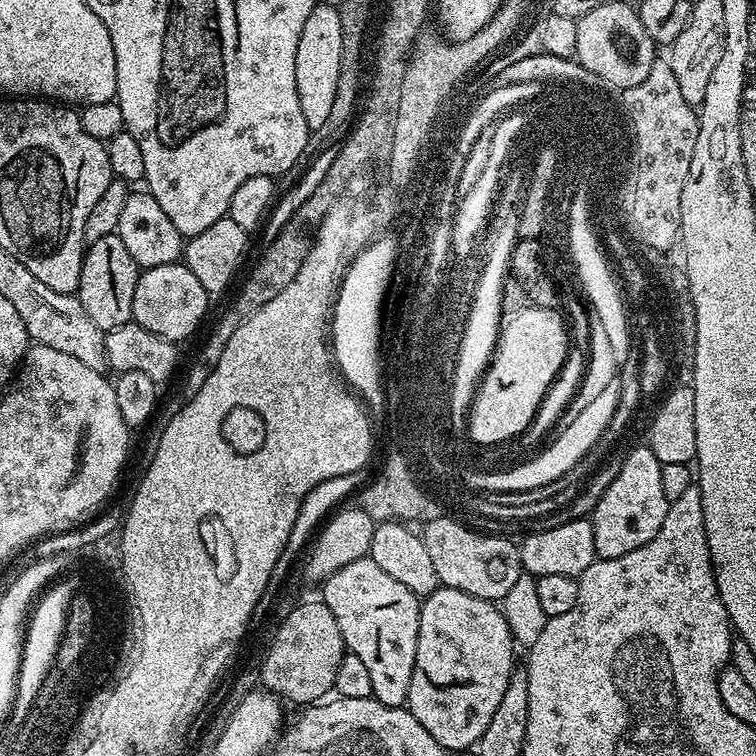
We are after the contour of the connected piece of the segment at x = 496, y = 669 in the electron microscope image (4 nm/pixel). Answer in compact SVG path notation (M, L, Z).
M443 586L437 588L429 596L423 597L420 606L420 621L418 622L418 654L414 658L414 674L410 678L410 690L408 691L406 707L408 711L414 714L414 718L418 718L418 722L422 722L422 726L426 726L426 730L430 730L432 737L445 750L452 750L452 748L471 749L482 738L482 730L486 730L486 726L490 726L490 718L494 718L494 710L498 710L498 702L502 702L502 694L506 694L506 686L512 680L514 671L512 641L514 641L514 635L511 626L508 625L503 611L491 600L474 598L462 590L454 590Z

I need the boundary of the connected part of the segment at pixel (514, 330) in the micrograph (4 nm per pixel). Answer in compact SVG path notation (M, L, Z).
M532 306L516 312L512 317L503 321L500 330L500 341L496 343L494 362L489 366L490 375L480 382L478 398L471 401L471 409L467 415L467 435L471 443L500 446L503 440L511 436L519 437L523 434L536 414L544 396L551 387L553 379L561 370L561 363L567 358L570 349L570 332L564 329L565 317L556 308L541 308Z

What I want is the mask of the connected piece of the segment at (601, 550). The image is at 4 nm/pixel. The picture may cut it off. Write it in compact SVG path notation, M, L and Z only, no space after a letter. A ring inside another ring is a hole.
M647 446L632 448L624 456L616 477L604 488L596 509L590 513L594 530L594 546L599 559L618 558L622 554L630 554L630 550L638 550L638 546L646 546L658 530L662 530L662 522L666 522L666 514L670 501L662 491L662 470L658 458L654 458L654 450Z

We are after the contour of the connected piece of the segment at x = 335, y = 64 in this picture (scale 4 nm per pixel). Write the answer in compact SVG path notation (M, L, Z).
M317 3L310 18L306 18L306 26L302 26L294 66L298 102L302 106L302 118L306 118L309 130L325 125L326 118L330 117L335 91L338 88L341 62L342 19L339 17L339 7L335 3L333 5Z

